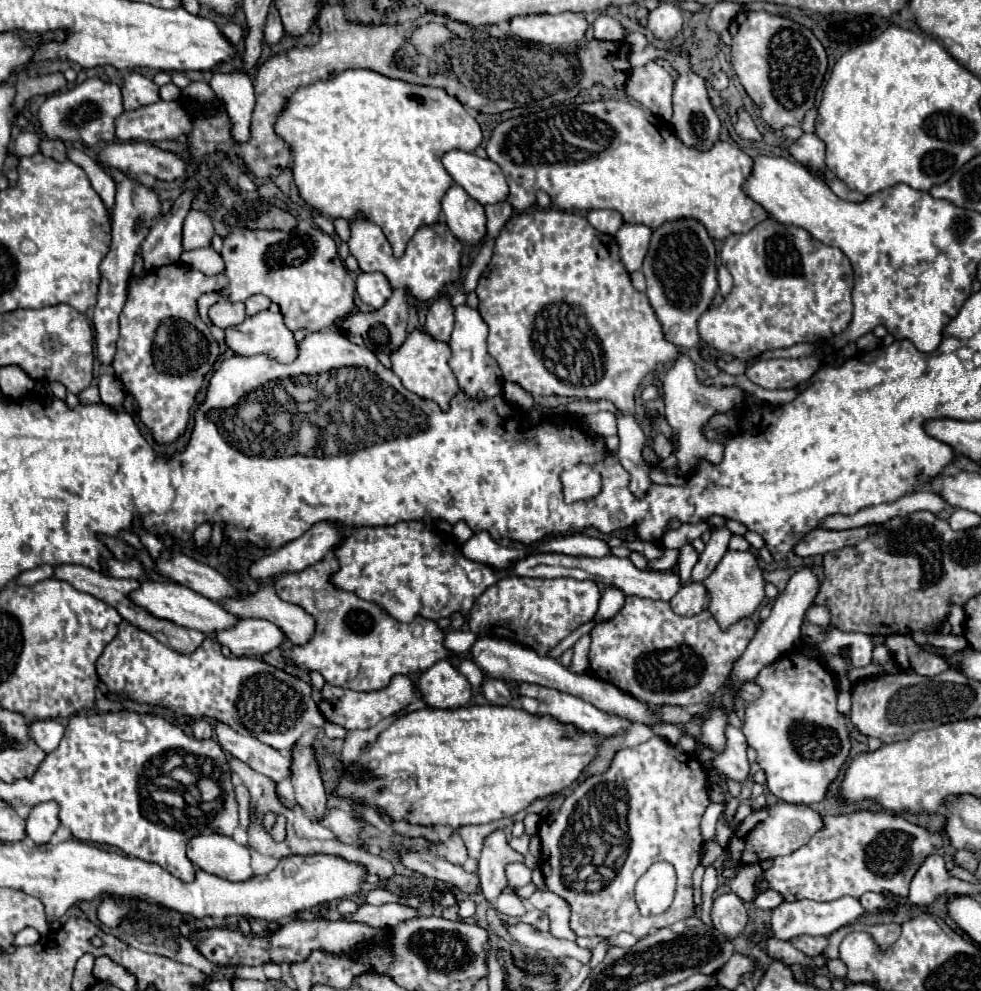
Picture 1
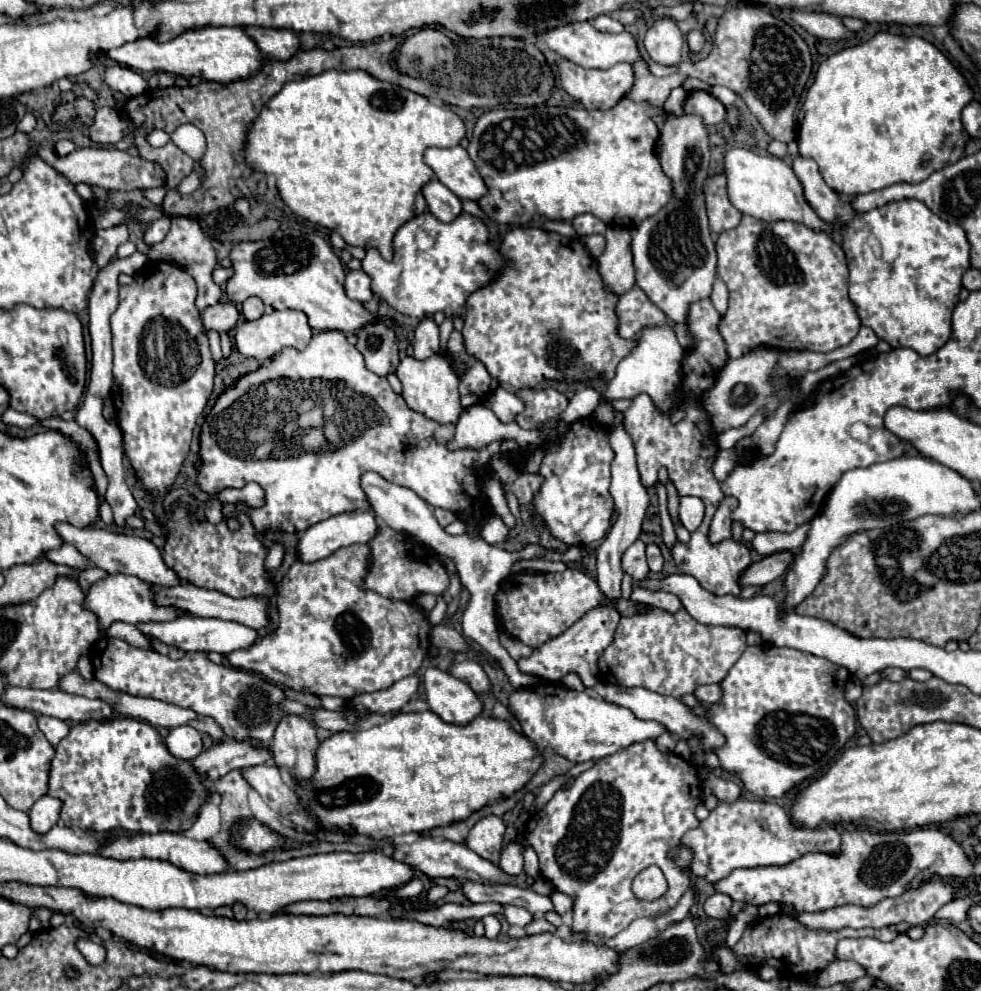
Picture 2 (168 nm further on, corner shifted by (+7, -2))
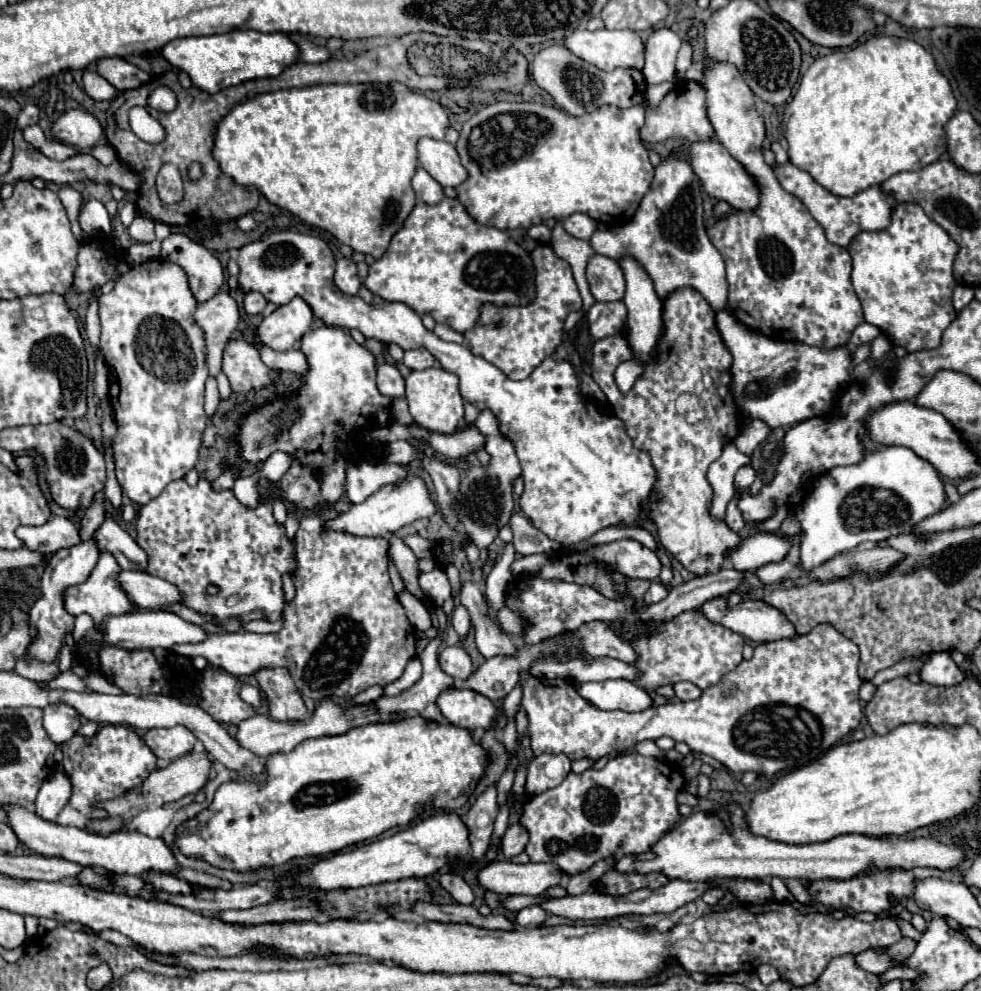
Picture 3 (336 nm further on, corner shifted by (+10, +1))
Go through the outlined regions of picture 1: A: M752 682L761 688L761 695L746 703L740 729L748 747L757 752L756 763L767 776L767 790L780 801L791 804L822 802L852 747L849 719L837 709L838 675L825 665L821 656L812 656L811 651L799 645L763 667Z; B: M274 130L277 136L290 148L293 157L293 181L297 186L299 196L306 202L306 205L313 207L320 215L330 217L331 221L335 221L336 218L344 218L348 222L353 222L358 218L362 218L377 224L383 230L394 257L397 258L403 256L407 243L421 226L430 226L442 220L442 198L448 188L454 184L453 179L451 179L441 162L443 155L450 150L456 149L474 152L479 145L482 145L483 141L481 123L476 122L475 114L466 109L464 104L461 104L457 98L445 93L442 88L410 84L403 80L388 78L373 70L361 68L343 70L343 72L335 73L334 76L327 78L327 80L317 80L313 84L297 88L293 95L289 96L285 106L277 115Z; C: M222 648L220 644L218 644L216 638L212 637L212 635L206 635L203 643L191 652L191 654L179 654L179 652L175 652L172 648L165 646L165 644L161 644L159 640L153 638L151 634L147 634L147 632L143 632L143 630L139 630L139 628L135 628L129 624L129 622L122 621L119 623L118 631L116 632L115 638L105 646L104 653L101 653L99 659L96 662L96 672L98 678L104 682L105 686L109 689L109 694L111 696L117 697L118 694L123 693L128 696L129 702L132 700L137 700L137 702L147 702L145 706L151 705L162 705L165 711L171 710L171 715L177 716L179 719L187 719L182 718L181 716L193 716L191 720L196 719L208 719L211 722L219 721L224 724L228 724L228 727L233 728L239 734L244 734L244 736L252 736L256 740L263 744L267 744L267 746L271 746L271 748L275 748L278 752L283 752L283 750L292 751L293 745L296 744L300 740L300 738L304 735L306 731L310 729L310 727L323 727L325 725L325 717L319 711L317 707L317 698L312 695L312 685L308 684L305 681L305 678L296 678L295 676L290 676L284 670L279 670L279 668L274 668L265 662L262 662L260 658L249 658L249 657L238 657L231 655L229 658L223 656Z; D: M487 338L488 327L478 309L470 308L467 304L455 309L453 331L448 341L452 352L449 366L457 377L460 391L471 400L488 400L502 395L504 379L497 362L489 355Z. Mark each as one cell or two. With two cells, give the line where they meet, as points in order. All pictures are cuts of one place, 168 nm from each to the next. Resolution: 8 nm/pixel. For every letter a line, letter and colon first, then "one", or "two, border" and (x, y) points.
A: one
B: one
C: one
D: one

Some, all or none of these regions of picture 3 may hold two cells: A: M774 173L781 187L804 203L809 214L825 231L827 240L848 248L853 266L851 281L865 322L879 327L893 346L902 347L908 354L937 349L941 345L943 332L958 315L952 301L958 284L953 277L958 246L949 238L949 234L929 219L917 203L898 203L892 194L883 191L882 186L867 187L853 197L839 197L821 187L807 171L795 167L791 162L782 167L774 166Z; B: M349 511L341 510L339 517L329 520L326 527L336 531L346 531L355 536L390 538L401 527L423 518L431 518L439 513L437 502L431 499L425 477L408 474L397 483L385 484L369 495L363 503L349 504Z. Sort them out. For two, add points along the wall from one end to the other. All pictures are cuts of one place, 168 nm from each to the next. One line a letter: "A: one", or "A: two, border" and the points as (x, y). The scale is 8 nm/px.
A: two, border (898, 203), (892, 209), (891, 219), (886, 227), (873, 231), (863, 230), (848, 247)
B: one

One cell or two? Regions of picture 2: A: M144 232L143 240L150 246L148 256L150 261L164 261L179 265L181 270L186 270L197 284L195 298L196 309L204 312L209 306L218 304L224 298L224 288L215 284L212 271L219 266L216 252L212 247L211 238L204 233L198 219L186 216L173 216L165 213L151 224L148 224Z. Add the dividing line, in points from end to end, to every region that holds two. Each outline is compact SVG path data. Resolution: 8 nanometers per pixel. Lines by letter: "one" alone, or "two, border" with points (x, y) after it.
A: two, border (171, 217), (166, 235), (161, 241), (150, 247)

